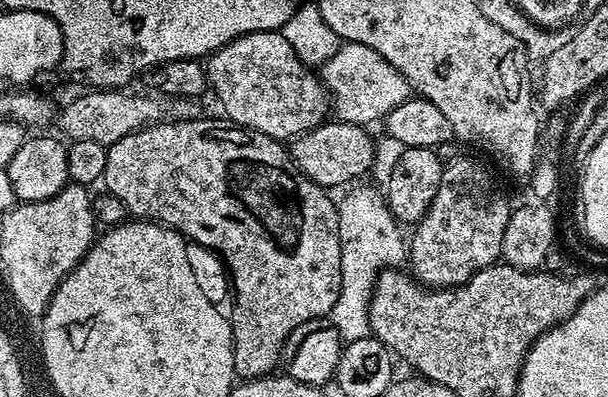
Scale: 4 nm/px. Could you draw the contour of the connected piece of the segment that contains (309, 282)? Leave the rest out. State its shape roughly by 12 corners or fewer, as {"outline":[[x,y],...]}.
{"outline":[[200,115],[107,146],[132,218],[216,249],[239,379],[341,291],[336,202]]}

